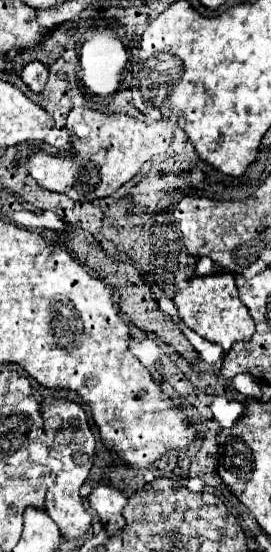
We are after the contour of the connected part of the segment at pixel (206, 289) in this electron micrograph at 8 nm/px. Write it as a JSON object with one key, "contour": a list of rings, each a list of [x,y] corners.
{"contour":[[[218,273],[208,277],[194,277],[186,289],[180,289],[174,297],[174,305],[178,309],[180,319],[196,331],[200,337],[218,343],[224,351],[228,351],[238,341],[248,341],[254,333],[254,321],[244,307],[244,303],[238,299],[238,289],[234,275],[230,273]]]}

